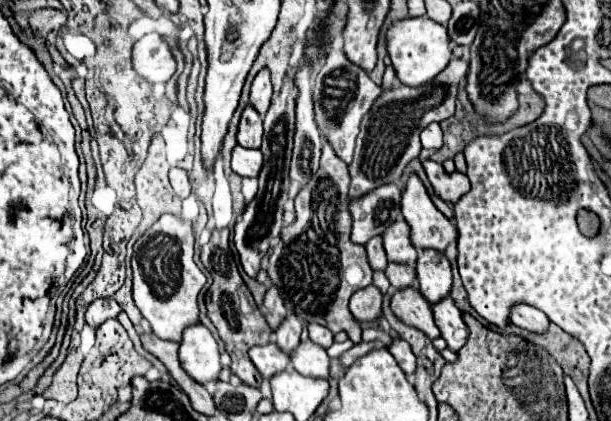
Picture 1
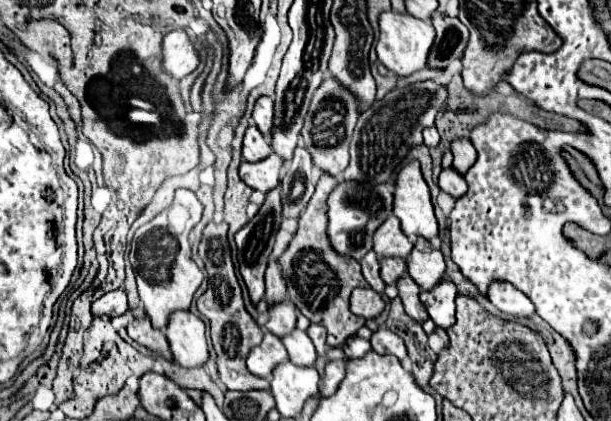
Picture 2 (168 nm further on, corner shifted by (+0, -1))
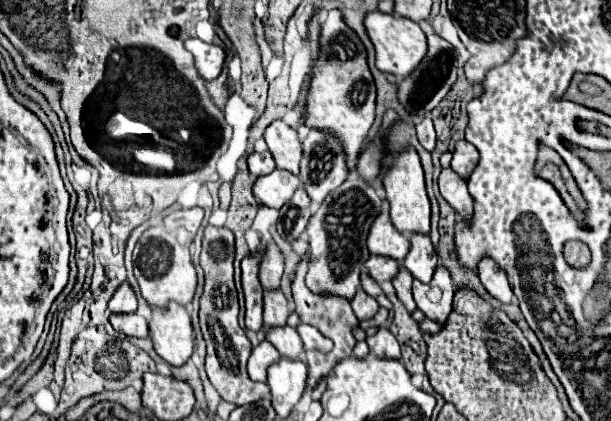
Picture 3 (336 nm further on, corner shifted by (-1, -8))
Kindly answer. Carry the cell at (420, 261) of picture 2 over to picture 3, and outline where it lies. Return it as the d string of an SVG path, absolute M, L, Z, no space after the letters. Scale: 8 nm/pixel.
M413 234L411 236L411 250L403 260L403 266L423 284L429 284L435 268L437 268L437 254L435 248L429 240L429 236L421 236L421 234Z

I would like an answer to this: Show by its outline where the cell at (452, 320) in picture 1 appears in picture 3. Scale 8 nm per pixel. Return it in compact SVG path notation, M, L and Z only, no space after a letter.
M437 268L433 280L429 284L421 284L419 280L413 282L413 298L417 308L433 322L445 324L451 310L453 310L453 294L455 286L445 268Z

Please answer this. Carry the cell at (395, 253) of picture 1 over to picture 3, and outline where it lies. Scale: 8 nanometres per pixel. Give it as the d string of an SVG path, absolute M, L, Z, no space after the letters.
M385 210L373 222L367 246L369 246L371 254L387 256L387 258L393 258L393 260L401 262L407 256L407 252L411 248L411 242L405 234L401 234L397 228L393 228L389 212Z

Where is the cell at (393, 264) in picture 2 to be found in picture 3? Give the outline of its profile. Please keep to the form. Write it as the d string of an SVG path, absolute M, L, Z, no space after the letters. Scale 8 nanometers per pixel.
M371 256L365 262L365 266L367 266L367 272L371 274L371 278L377 284L389 282L399 274L399 262L393 260L393 258L385 258L385 256Z

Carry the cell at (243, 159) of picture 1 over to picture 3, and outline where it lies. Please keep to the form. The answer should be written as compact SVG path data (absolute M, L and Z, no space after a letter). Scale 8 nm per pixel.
M275 168L271 174L265 174L255 180L253 184L253 196L259 204L281 208L295 192L295 188L301 184L301 180L285 170Z

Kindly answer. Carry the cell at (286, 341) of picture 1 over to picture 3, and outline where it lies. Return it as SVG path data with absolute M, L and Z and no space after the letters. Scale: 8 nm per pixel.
M281 290L277 292L265 292L265 312L263 312L263 328L271 330L275 326L285 326L289 318L289 304Z

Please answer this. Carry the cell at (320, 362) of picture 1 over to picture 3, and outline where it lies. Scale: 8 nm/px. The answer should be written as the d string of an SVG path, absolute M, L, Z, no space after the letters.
M291 326L271 328L267 332L267 340L281 352L281 356L285 356L289 360L303 360L305 358L305 348L303 348L301 336Z

